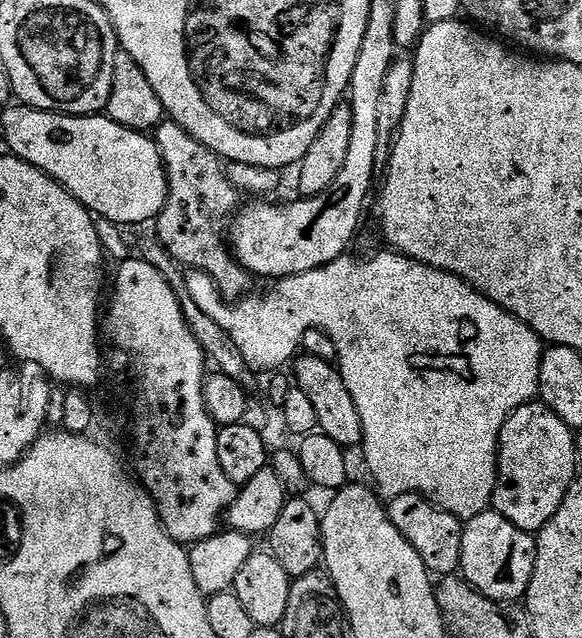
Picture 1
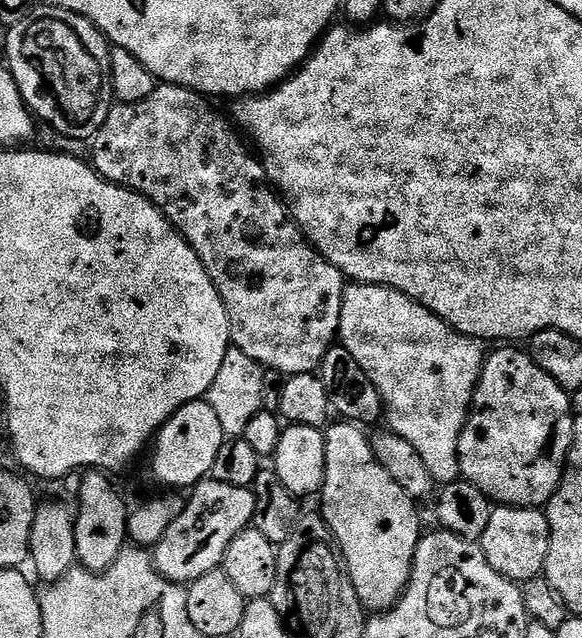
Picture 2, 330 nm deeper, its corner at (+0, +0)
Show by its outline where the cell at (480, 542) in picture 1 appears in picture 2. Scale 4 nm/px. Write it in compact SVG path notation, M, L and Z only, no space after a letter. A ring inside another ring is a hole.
M493 507L490 523L478 543L486 554L486 562L507 580L525 582L539 577L546 566L546 554L550 554L548 513L539 508Z

